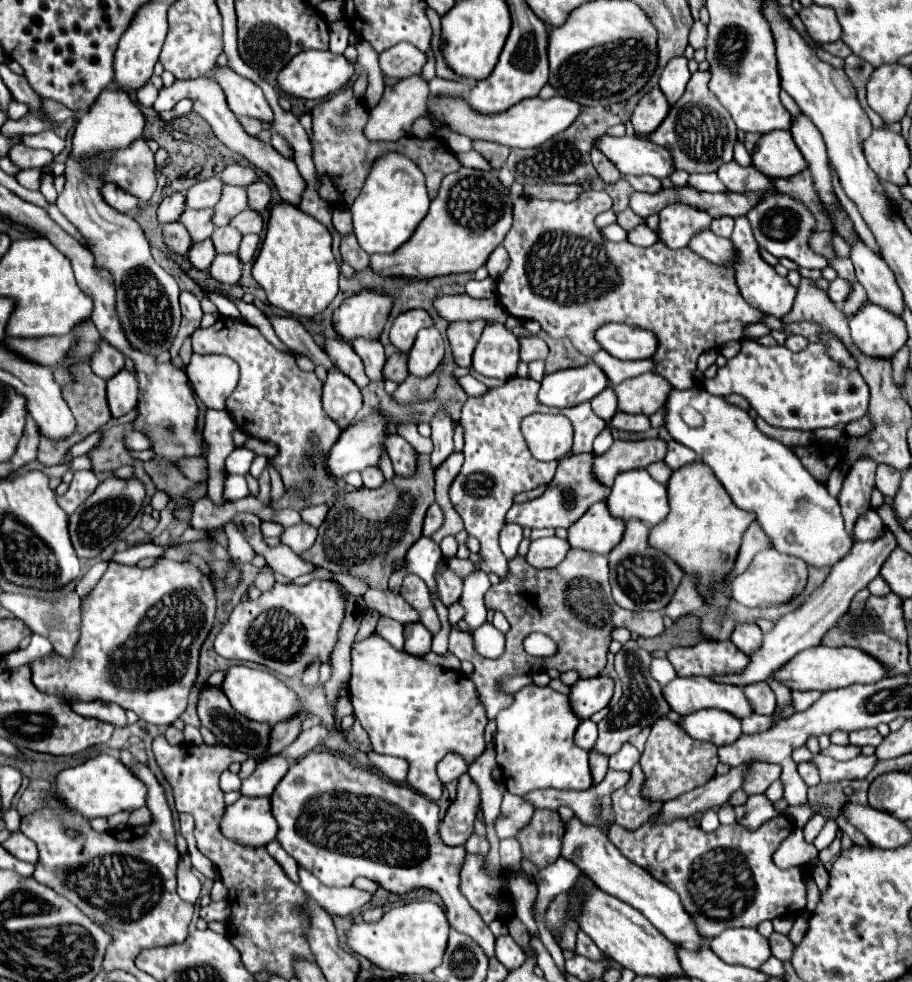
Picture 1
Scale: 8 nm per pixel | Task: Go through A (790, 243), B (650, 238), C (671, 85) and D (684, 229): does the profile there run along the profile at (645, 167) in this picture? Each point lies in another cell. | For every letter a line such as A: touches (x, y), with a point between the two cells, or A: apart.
A: apart
B: apart
C: apart
D: apart

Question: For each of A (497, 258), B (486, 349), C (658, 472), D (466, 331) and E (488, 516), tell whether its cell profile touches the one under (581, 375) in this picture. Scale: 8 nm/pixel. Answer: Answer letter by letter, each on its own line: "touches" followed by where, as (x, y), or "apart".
A: apart
B: apart
C: apart
D: apart
E: touches (555, 407)

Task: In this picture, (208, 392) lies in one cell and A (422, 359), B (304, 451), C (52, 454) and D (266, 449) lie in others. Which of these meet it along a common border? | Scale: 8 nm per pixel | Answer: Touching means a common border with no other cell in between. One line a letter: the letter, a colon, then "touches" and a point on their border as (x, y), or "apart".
A: apart
B: touches (235, 362)
C: apart
D: apart

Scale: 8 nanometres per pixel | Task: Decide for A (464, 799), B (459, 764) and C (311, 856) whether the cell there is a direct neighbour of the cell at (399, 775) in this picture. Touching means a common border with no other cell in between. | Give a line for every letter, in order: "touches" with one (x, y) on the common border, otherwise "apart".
A: apart
B: apart
C: touches (387, 777)

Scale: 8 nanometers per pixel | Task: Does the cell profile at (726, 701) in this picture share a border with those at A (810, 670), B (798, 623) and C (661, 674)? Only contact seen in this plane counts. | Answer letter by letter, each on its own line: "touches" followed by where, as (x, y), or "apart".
A: apart
B: touches (724, 682)
C: touches (670, 681)

